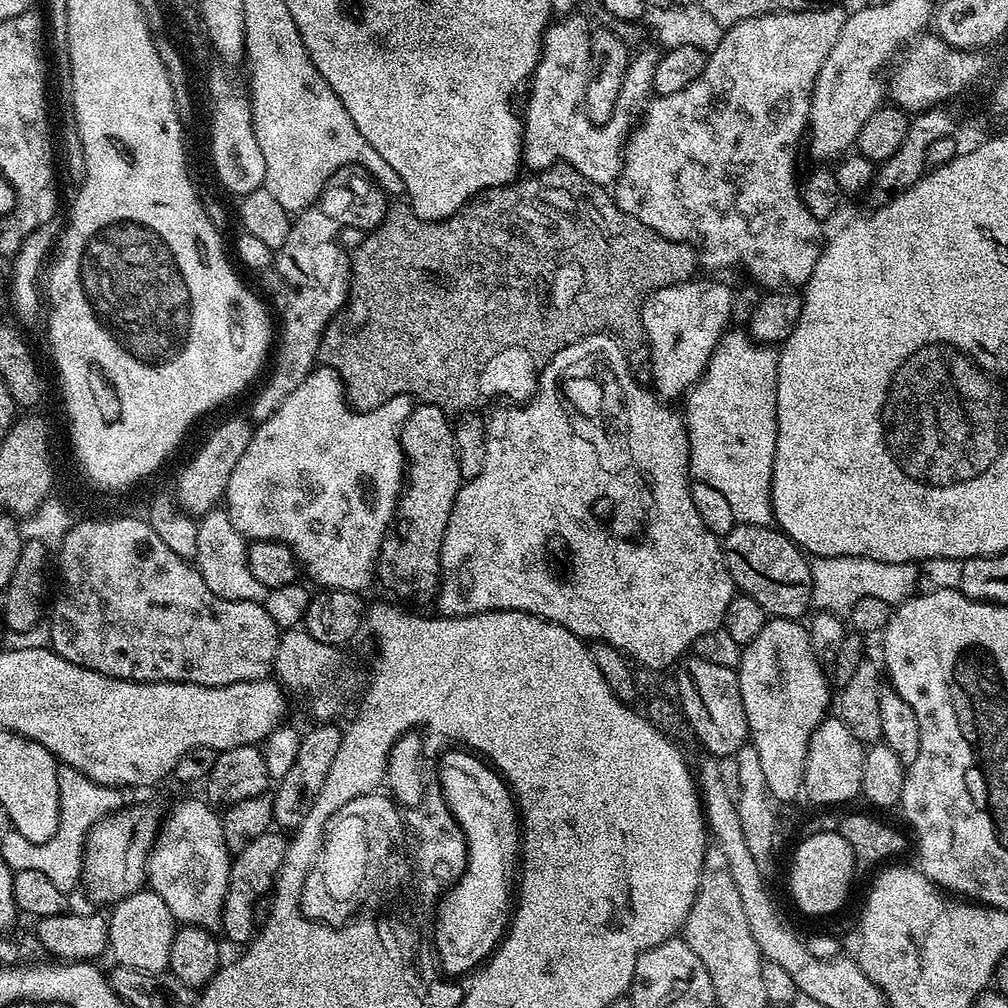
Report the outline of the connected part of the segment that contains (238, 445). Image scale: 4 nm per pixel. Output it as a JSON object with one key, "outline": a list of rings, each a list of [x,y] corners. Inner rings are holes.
{"outline":[[[238,418],[228,420],[220,425],[199,448],[191,458],[186,468],[181,472],[176,484],[174,496],[177,504],[189,515],[201,516],[213,511],[227,495],[230,476],[237,465],[238,459],[242,458],[246,446],[253,434],[253,427],[249,421]]]}

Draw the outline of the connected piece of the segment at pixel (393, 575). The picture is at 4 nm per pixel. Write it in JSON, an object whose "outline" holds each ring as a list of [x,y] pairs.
{"outline":[[[417,403],[410,418],[406,418],[402,426],[400,445],[406,461],[406,487],[401,491],[400,502],[396,506],[396,516],[380,547],[380,557],[376,559],[376,576],[394,595],[424,604],[428,599],[429,603],[440,591],[440,551],[448,519],[462,483],[456,453],[456,433],[449,413],[433,404]]]}

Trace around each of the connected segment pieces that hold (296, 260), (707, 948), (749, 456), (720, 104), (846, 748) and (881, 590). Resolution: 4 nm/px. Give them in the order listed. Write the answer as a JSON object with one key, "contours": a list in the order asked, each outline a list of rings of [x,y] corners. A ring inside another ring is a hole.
{"contours":[[[[309,206],[299,213],[291,221],[289,234],[286,236],[286,251],[280,250],[274,256],[274,271],[284,279],[284,284],[289,288],[288,301],[284,304],[284,329],[279,329],[278,343],[274,348],[274,359],[272,364],[272,377],[268,380],[268,385],[256,396],[256,401],[252,404],[253,421],[259,422],[270,418],[298,386],[311,374],[312,369],[317,367],[320,354],[320,339],[326,330],[326,326],[332,321],[332,317],[340,311],[348,302],[348,285],[352,283],[352,265],[350,256],[340,243],[338,233],[342,226],[334,222],[327,214],[322,214],[318,206]]],[[[709,847],[704,853],[704,871],[700,873],[700,885],[694,902],[690,906],[690,914],[684,919],[682,939],[688,943],[690,950],[694,950],[694,954],[698,954],[702,966],[706,966],[706,974],[710,974],[711,983],[718,982],[718,978],[722,980],[722,970],[726,968],[726,964],[728,964],[728,970],[732,968],[756,970],[757,962],[762,959],[758,943],[754,942],[754,937],[750,934],[749,923],[746,922],[741,899],[738,896],[738,888],[730,876],[726,858],[720,847]],[[718,966],[720,966],[720,972],[718,972]]],[[[725,331],[712,352],[708,368],[686,396],[688,412],[685,411],[683,417],[688,430],[689,477],[695,483],[719,490],[730,502],[737,524],[773,523],[772,459],[776,453],[776,367],[779,361],[775,347],[757,344],[747,331]]],[[[816,6],[807,12],[774,12],[767,16],[750,17],[748,20],[742,20],[732,27],[729,27],[727,31],[723,33],[725,36],[717,42],[716,49],[710,52],[706,66],[702,70],[702,74],[698,78],[694,78],[694,82],[690,82],[690,86],[686,86],[686,90],[678,90],[678,94],[666,94],[665,96],[653,95],[651,99],[645,103],[642,109],[642,115],[639,117],[638,123],[633,127],[624,146],[624,165],[620,168],[620,177],[616,179],[614,185],[614,199],[618,207],[626,214],[638,218],[638,222],[650,226],[650,230],[654,230],[658,234],[665,236],[667,240],[689,244],[696,252],[696,259],[699,267],[701,269],[709,268],[709,270],[712,271],[709,273],[720,274],[723,268],[736,268],[739,264],[744,264],[745,270],[753,276],[749,277],[764,290],[796,290],[807,284],[810,274],[814,274],[814,266],[818,266],[818,258],[820,257],[820,250],[822,247],[822,239],[820,240],[820,228],[822,228],[822,224],[821,221],[814,218],[814,214],[810,214],[810,210],[806,210],[806,206],[804,205],[804,198],[801,189],[798,187],[798,176],[796,180],[796,155],[802,152],[802,141],[805,139],[808,131],[808,115],[812,109],[812,91],[816,85],[818,70],[822,70],[822,62],[826,62],[826,54],[830,54],[830,50],[834,47],[834,42],[838,42],[838,34],[842,34],[842,26],[848,21],[848,18],[849,15],[844,12],[843,7],[817,8]]],[[[826,718],[810,738],[810,746],[804,767],[803,795],[816,806],[834,806],[844,804],[855,796],[861,795],[862,762],[864,761],[865,745],[850,734],[850,730],[838,718]]],[[[817,556],[812,566],[812,603],[819,611],[846,614],[858,598],[878,598],[893,606],[917,595],[919,570],[916,564],[878,562],[865,556]]]]}

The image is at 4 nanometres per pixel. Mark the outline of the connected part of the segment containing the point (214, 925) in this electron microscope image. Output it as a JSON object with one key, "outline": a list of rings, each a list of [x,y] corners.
{"outline":[[[184,800],[173,806],[168,817],[163,817],[156,847],[148,857],[146,884],[170,906],[177,925],[216,930],[222,922],[233,857],[226,846],[221,813],[211,803],[201,800]]]}

